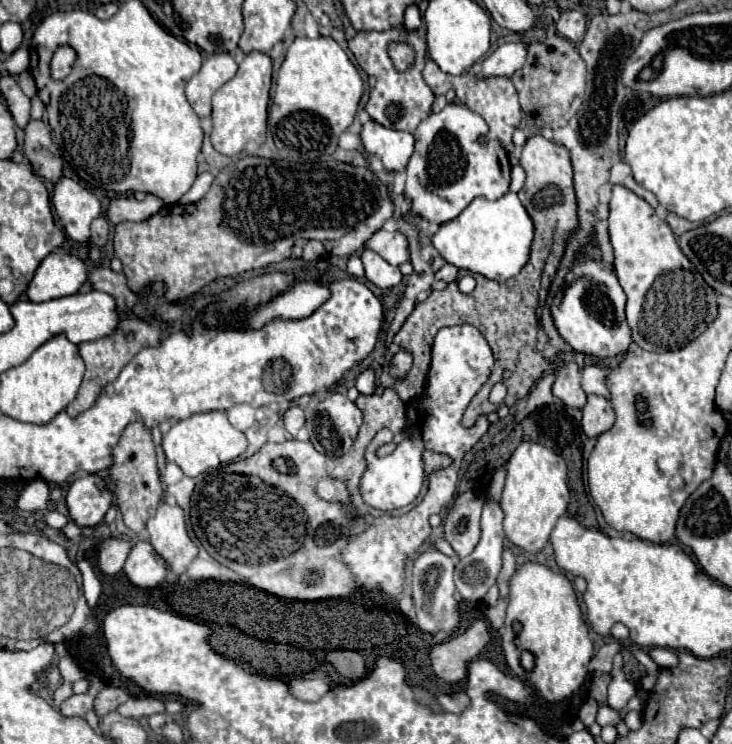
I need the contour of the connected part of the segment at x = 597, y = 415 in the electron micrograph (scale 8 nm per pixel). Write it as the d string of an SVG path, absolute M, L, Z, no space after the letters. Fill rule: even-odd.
M588 396L586 406L582 408L582 428L588 438L598 438L614 426L614 410L612 404L600 396Z

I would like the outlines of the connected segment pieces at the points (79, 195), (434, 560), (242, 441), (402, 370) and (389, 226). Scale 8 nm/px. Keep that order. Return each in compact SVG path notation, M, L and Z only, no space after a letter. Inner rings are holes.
M62 178L54 188L52 202L66 234L76 242L88 242L90 224L102 214L100 200L78 182Z
M426 550L414 560L412 596L416 610L416 628L430 634L436 642L444 642L460 624L460 604L454 598L454 562L440 550Z
M236 404L230 410L226 410L226 414L224 412L192 414L174 424L162 436L162 448L166 452L167 462L167 470L162 479L165 485L174 485L187 476L193 479L196 487L200 480L204 480L210 472L217 470L220 464L228 464L234 458L238 458L242 452L246 452L246 446L250 446L242 432L252 424L254 424L254 408L250 404ZM236 428L240 428L242 432Z
M398 352L392 360L392 372L396 372L396 376L402 376L410 370L412 364L412 356L408 352Z
M386 221L384 226L372 234L372 238L364 244L366 250L374 250L380 254L386 262L400 266L408 260L408 242L406 236L402 236L393 221Z

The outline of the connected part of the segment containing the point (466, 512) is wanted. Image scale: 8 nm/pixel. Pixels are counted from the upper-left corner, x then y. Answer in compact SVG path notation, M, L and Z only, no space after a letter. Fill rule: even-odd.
M464 492L454 500L454 506L448 512L448 518L444 522L446 540L452 544L460 558L468 556L480 540L482 508L482 500L468 500L468 492Z

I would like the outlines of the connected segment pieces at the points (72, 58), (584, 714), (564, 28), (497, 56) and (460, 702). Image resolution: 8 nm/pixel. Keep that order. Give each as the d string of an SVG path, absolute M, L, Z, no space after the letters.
M58 46L50 60L50 76L52 80L64 80L72 72L72 64L76 62L76 52L72 46Z
M590 698L590 700L580 708L580 720L584 722L584 726L590 726L590 724L594 724L596 714L598 714L598 702L596 702L594 698Z
M566 10L566 12L562 12L556 28L558 28L560 36L564 36L566 40L578 44L586 34L586 18L580 12Z
M510 42L498 46L476 72L476 78L486 80L492 76L504 76L510 78L518 68L522 68L526 60L526 46L522 42Z
M464 692L444 694L444 696L438 696L436 700L444 708L444 712L454 712L454 714L460 714L470 706L470 698Z

